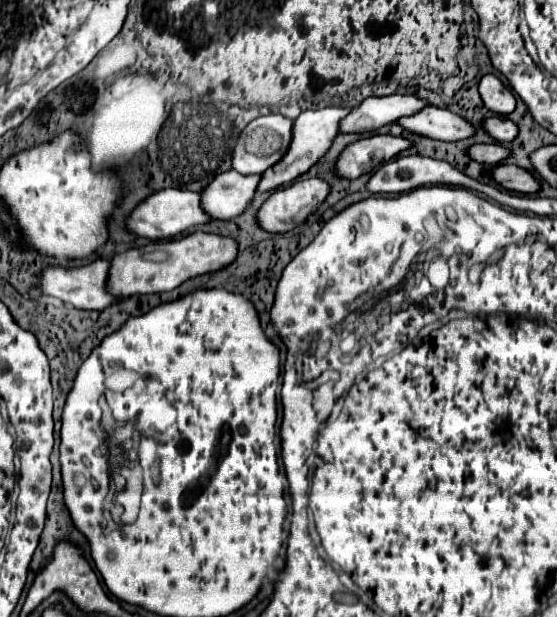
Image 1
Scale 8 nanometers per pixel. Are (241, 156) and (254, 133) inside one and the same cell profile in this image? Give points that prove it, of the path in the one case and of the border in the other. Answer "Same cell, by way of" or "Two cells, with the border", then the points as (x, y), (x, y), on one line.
Same cell, by way of (241, 147)

